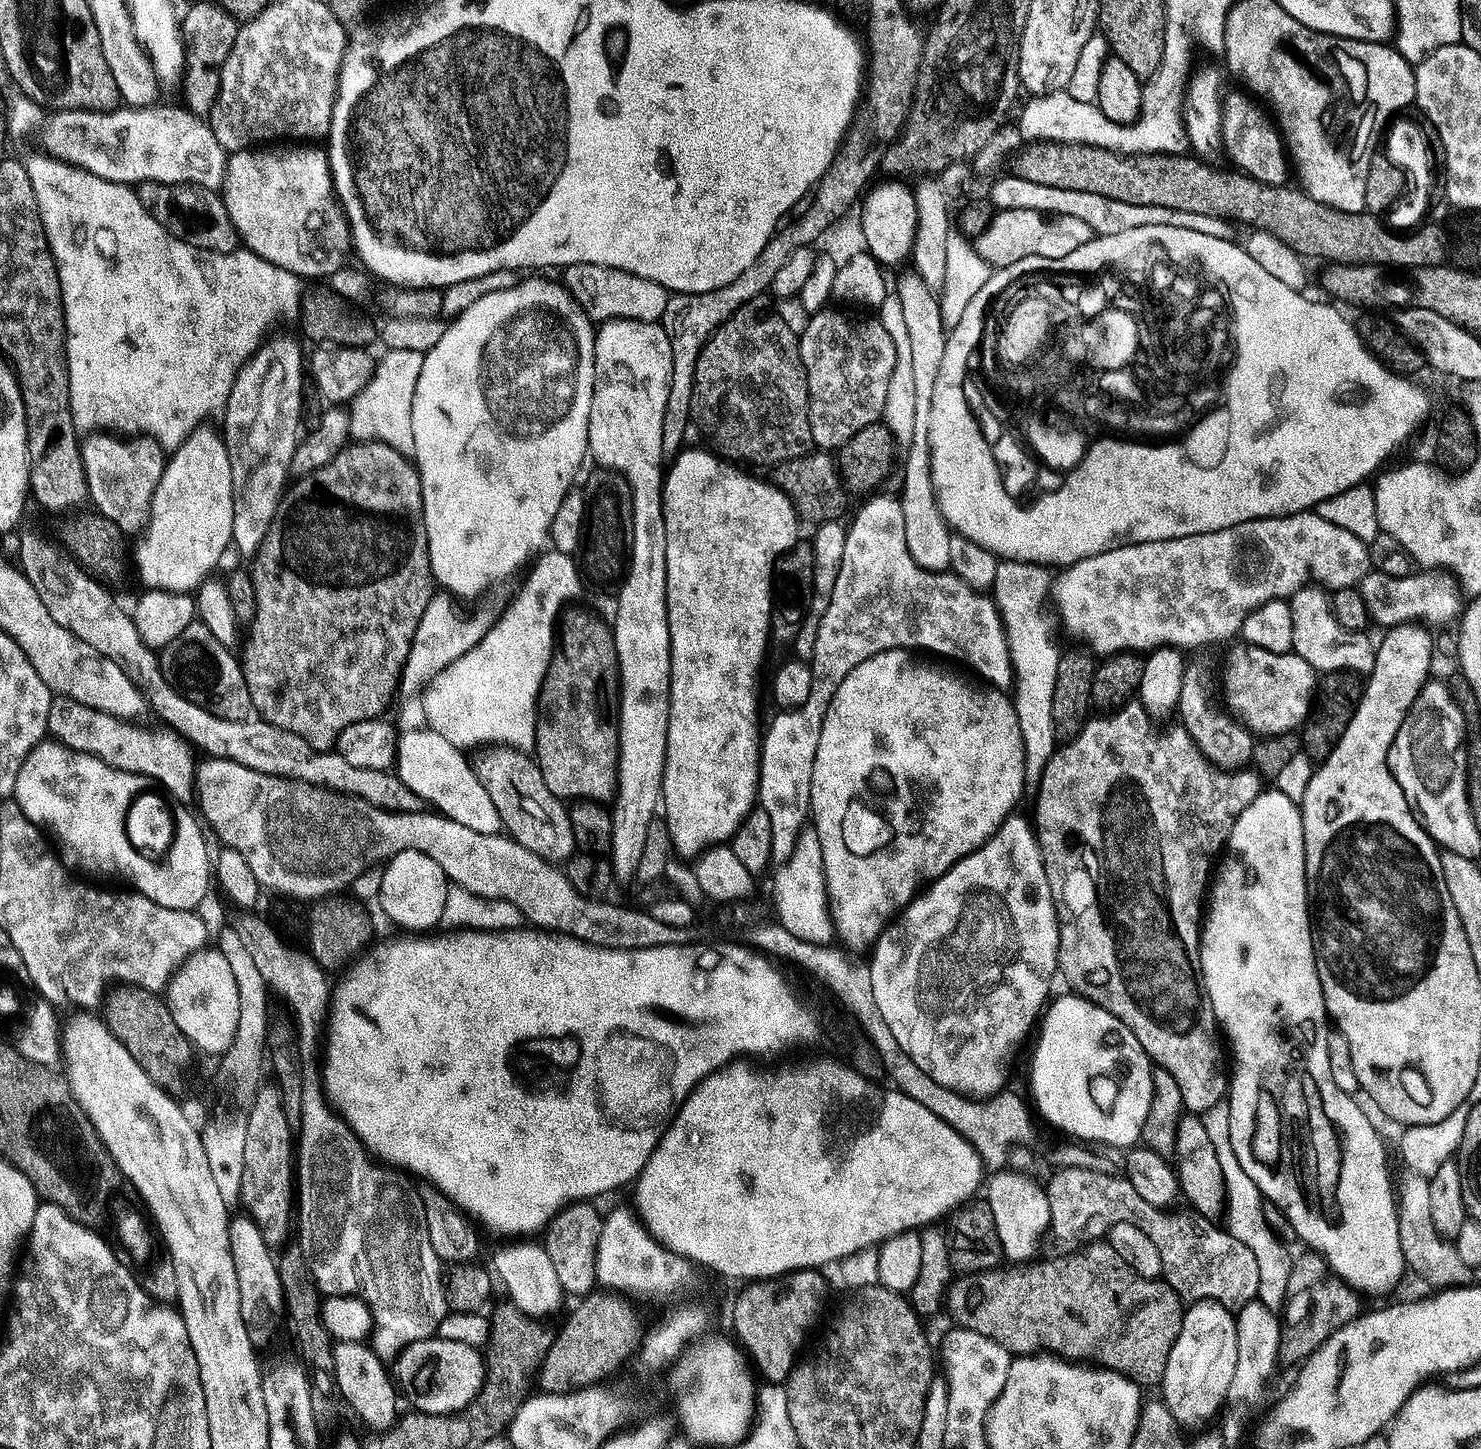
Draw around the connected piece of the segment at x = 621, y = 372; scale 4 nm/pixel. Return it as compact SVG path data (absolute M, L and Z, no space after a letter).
M609 320L597 331L595 346L595 390L594 401L590 414L590 438L588 451L591 459L597 460L601 469L613 474L619 474L632 497L632 529L634 530L634 546L632 547L632 563L628 566L628 577L624 580L623 588L619 589L620 605L616 608L616 653L620 663L620 787L616 790L614 811L611 813L613 822L613 848L610 855L612 873L616 876L616 884L628 884L636 880L638 866L645 851L646 834L649 833L650 822L658 816L664 794L664 768L668 757L668 715L670 714L670 694L672 693L672 639L670 638L670 622L668 621L668 571L666 570L666 522L664 521L664 478L666 475L666 457L664 454L666 406L669 405L670 390L673 384L673 346L669 334L661 323L640 323L637 320Z

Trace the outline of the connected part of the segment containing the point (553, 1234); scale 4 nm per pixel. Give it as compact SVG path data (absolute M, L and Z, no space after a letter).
M577 1202L563 1209L546 1229L548 1240L543 1241L544 1249L550 1254L550 1262L554 1262L554 1270L558 1270L558 1282L562 1282L562 1290L569 1297L587 1298L594 1292L596 1259L605 1217L592 1207L596 1206Z

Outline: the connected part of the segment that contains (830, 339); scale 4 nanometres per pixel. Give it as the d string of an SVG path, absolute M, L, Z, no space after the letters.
M830 311L813 315L799 339L809 380L815 447L832 454L847 446L862 430L881 423L897 368L897 346L879 319L856 320Z

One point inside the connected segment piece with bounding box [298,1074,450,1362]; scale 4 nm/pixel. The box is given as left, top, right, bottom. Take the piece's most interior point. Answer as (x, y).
(362, 1234)

